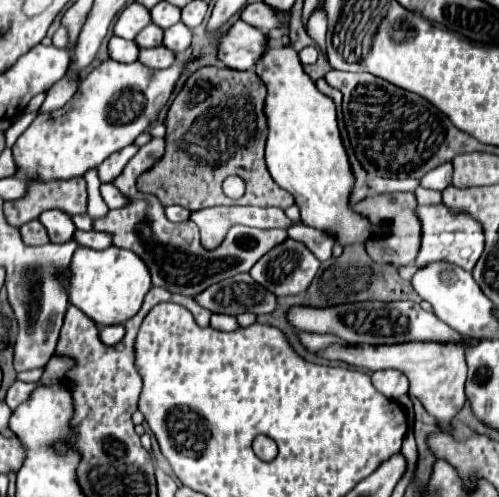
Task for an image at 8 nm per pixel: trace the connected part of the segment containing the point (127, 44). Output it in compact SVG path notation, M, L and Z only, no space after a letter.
M113 36L109 40L109 56L117 62L135 62L139 58L139 46L133 40Z

